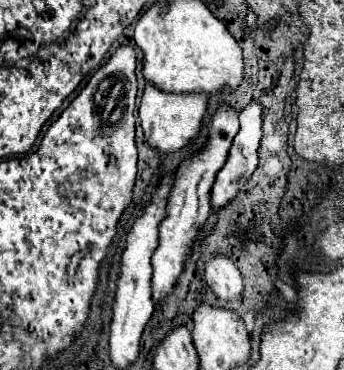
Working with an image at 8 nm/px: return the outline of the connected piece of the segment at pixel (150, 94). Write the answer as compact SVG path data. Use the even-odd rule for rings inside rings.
M146 84L138 112L140 112L140 120L142 120L142 128L148 144L160 150L162 154L184 148L194 136L198 136L202 118L206 114L206 100L208 98L204 96L204 92L172 94L172 92L164 92L162 88L158 90L154 84Z

